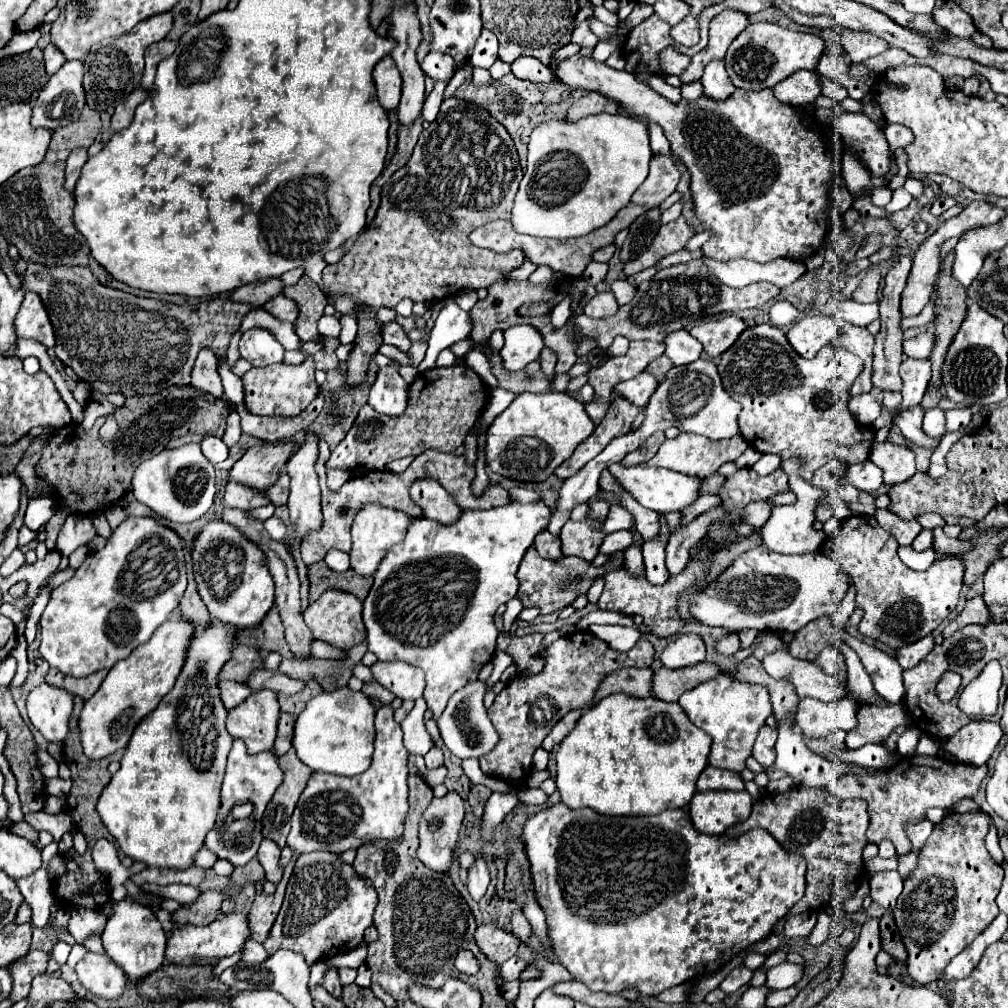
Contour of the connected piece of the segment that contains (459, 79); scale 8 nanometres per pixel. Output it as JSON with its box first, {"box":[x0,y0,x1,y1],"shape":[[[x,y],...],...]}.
{"box":[444,64,473,99],"shape":[[[469,64],[467,68],[463,68],[463,70],[458,70],[457,74],[451,78],[451,82],[449,82],[449,86],[445,88],[444,91],[444,99],[449,98],[455,90],[457,90],[457,86],[459,84],[463,84],[465,80],[470,80],[472,79],[472,72],[473,72],[473,66],[472,64]]]}

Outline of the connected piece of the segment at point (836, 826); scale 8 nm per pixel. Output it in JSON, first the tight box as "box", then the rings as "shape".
{"box":[727,786,869,916],"shape":[[[793,786],[783,794],[767,794],[753,804],[751,816],[727,830],[735,838],[753,828],[767,830],[785,850],[807,858],[807,890],[805,896],[791,908],[787,916],[821,908],[821,894],[831,888],[835,880],[853,882],[863,870],[861,852],[867,844],[865,832],[869,826],[867,804],[863,800],[841,800],[825,788]]]}

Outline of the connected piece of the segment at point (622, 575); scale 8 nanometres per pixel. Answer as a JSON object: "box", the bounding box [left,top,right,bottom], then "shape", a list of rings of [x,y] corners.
{"box":[599,552,713,638],"shape":[[[703,552],[697,558],[689,560],[689,566],[677,574],[677,576],[669,576],[669,580],[663,586],[651,586],[647,582],[647,578],[633,578],[625,568],[615,568],[605,576],[605,590],[599,598],[599,610],[613,610],[613,612],[621,612],[627,616],[643,616],[645,626],[649,628],[649,632],[657,638],[669,638],[675,636],[685,624],[679,620],[677,616],[677,596],[695,586],[697,582],[701,582],[709,570],[709,560],[711,560],[713,552]]]}

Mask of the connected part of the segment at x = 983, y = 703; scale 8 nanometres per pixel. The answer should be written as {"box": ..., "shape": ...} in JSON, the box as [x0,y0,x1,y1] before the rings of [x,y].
{"box":[959,660,1001,718],"shape":[[[991,660],[971,684],[967,684],[959,696],[959,710],[971,718],[993,716],[997,712],[997,690],[1001,688],[1001,666]]]}

